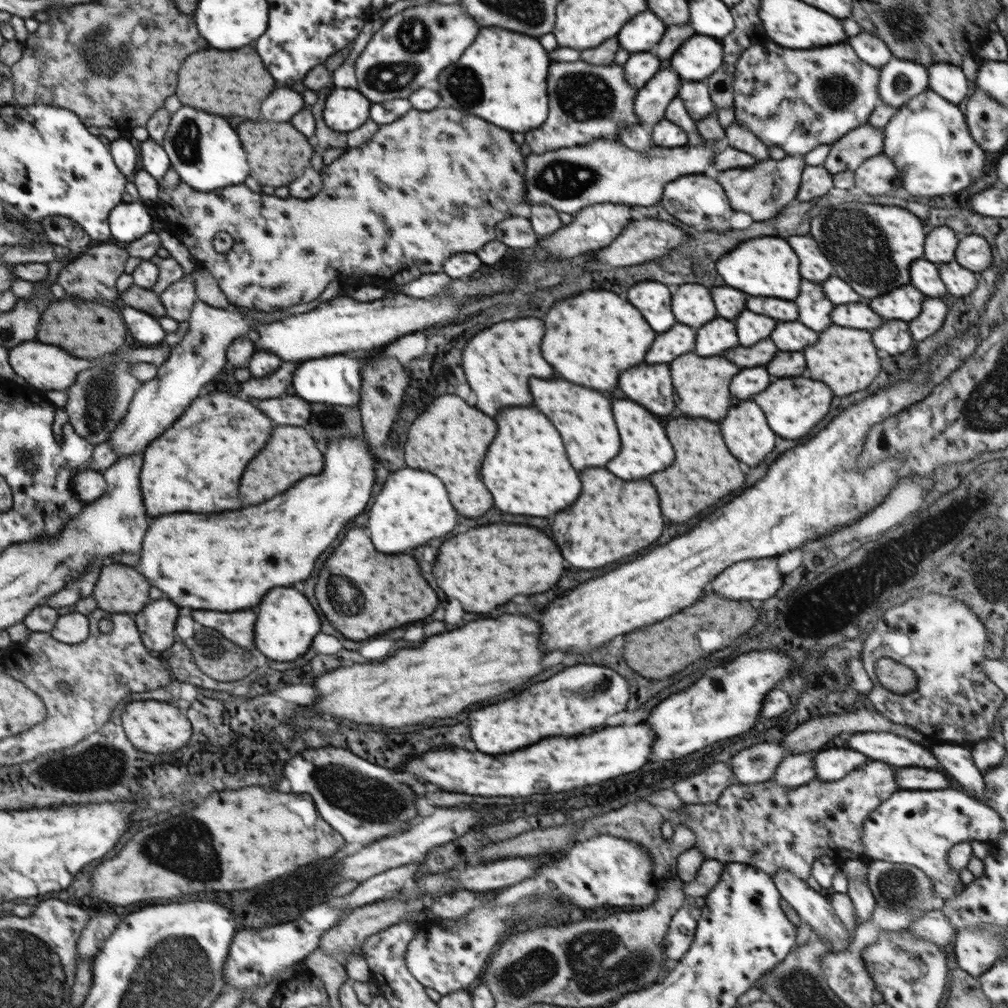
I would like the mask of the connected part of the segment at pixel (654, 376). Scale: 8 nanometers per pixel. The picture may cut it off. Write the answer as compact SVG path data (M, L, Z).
M642 364L620 374L620 390L652 414L666 416L674 410L674 390L666 364Z

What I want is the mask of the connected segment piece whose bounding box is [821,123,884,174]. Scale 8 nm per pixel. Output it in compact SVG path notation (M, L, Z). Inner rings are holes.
M864 123L832 143L829 154L821 165L832 174L855 171L865 160L880 155L883 144L882 128L874 128L870 123Z

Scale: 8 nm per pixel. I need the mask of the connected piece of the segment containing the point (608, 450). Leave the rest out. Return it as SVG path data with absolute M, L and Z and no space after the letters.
M530 380L530 390L534 396L534 406L550 418L550 422L558 428L566 454L574 470L584 470L590 466L606 466L620 450L620 436L614 424L610 400L600 392L590 388L566 382L566 380Z

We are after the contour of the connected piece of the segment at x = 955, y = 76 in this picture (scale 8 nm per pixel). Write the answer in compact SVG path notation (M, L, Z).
M938 63L927 68L929 89L958 105L970 94L972 87L961 67Z

